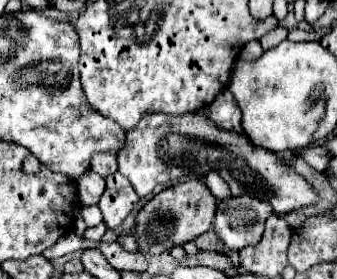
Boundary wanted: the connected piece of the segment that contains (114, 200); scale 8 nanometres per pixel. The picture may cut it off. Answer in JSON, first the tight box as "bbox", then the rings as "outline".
{"bbox":[100,172,138,228],"outline":[[[120,172],[106,178],[106,192],[100,198],[100,210],[104,214],[106,228],[116,228],[124,222],[124,218],[134,210],[138,204],[138,194],[134,192],[128,178]]]}

